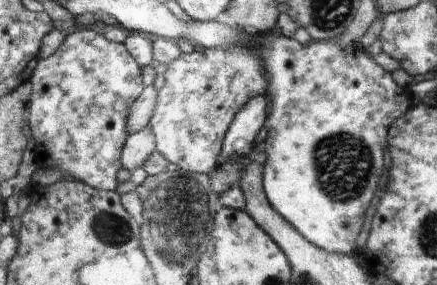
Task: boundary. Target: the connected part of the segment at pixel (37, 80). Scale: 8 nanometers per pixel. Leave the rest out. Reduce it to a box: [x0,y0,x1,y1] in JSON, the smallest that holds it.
[29,26,143,191]

